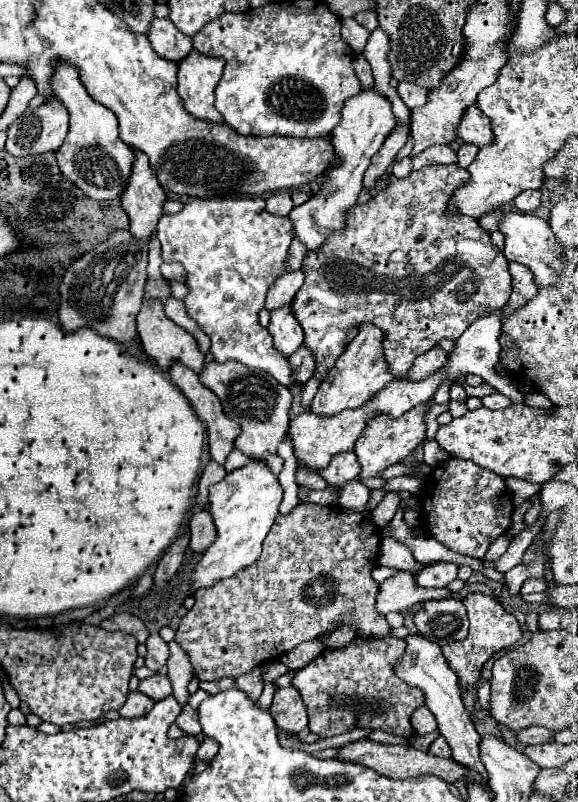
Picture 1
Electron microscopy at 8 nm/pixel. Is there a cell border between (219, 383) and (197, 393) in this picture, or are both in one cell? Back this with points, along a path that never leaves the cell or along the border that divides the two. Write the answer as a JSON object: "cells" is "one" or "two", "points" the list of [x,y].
{"cells":"two","points":[[199,373],[200,382],[206,388],[212,390],[220,399],[224,414],[240,425],[241,432],[234,442],[234,449]]}

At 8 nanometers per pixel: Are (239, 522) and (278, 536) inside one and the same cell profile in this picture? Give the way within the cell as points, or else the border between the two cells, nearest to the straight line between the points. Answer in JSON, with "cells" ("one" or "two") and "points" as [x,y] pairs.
{"cells":"two","points":[[198,590],[215,586],[218,582],[232,577],[236,572],[256,562],[261,556],[264,540],[279,514]]}

